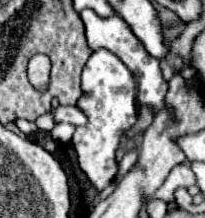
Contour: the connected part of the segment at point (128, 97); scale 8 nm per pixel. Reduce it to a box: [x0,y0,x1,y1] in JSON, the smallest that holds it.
[72,50,137,192]

